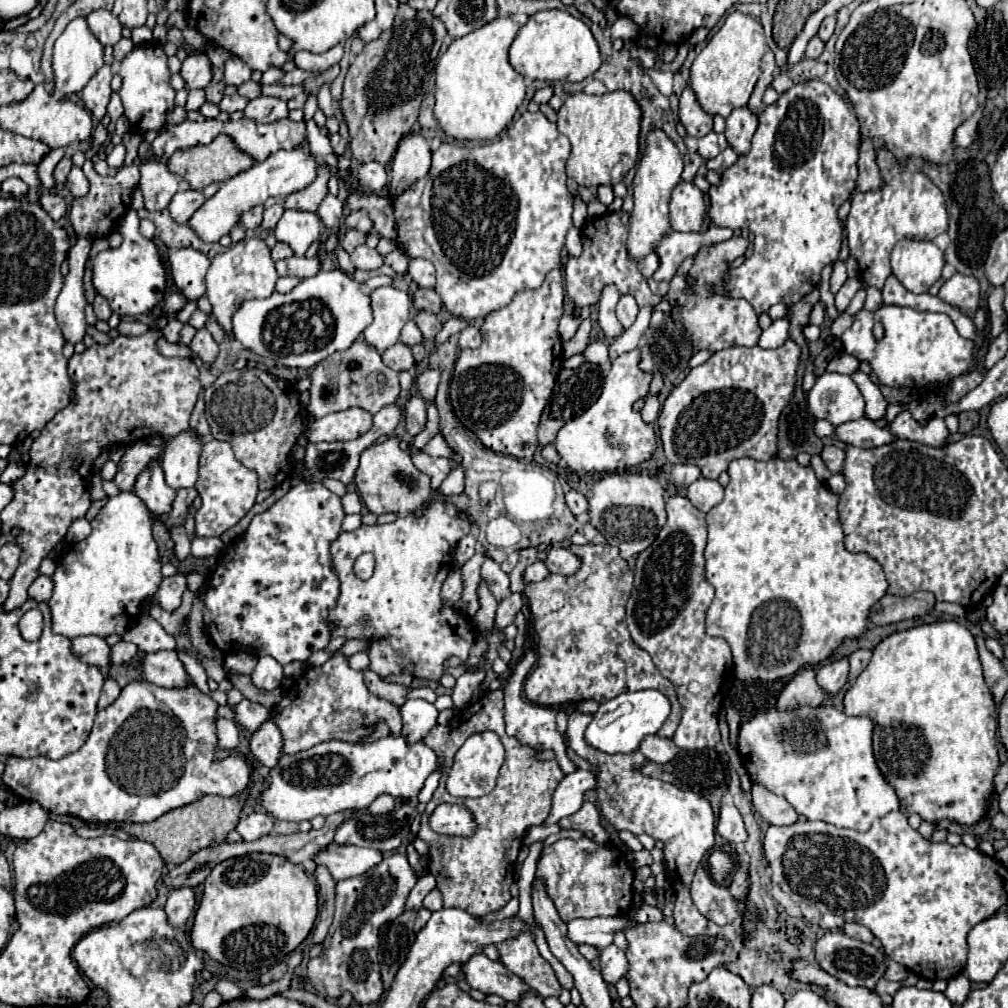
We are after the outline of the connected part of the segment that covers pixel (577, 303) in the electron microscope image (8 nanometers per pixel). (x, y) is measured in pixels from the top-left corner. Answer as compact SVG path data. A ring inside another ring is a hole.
M606 213L602 217L588 219L582 227L582 255L570 257L564 265L564 281L566 281L566 297L572 303L576 311L588 309L600 301L600 293L606 285L616 285L616 289L624 295L634 295L636 303L640 307L650 305L654 307L658 303L658 297L650 291L646 279L636 267L636 261L630 257L626 249L626 237L628 237L628 213Z

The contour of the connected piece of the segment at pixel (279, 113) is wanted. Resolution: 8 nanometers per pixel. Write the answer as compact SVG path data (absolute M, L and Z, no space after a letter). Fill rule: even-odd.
M260 95L258 99L252 99L246 105L244 115L254 121L260 121L260 123L274 123L274 121L288 117L288 105L284 99Z

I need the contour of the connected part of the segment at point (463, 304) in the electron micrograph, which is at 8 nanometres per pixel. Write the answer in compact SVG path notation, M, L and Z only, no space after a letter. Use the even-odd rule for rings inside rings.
M526 111L502 135L498 135L496 139L492 139L488 143L476 145L476 149L472 145L464 145L464 143L458 143L458 141L444 141L440 145L440 149L436 149L432 153L430 173L424 179L412 183L398 197L394 197L392 207L394 207L394 215L396 215L396 227L398 227L398 245L404 251L404 255L408 255L410 259L424 257L424 259L430 259L434 263L434 267L436 267L436 293L442 297L444 307L452 315L468 319L468 321L484 319L492 309L500 309L500 307L508 305L508 301L512 301L512 297L520 289L540 287L546 273L562 265L560 263L560 251L564 247L564 235L572 227L572 193L566 189L566 171L564 171L568 155L570 155L570 143L564 135L558 133L556 125L550 123L540 111L536 111L536 113Z

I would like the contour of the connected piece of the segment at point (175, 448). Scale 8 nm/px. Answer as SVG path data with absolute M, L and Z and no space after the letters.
M188 429L172 437L164 449L164 455L160 459L166 483L172 489L192 487L198 479L198 459L204 447L204 439Z

